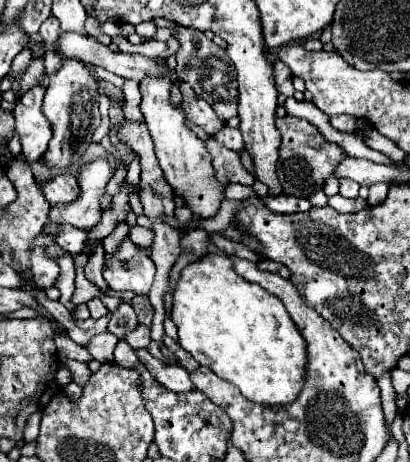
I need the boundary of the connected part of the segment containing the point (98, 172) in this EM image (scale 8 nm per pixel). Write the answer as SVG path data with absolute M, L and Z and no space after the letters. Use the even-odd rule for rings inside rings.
M97 158L79 170L79 196L69 204L53 204L49 212L49 222L45 224L45 232L55 238L55 232L61 224L71 224L81 230L93 228L101 220L101 196L105 194L105 186L113 176L113 168L109 160Z

